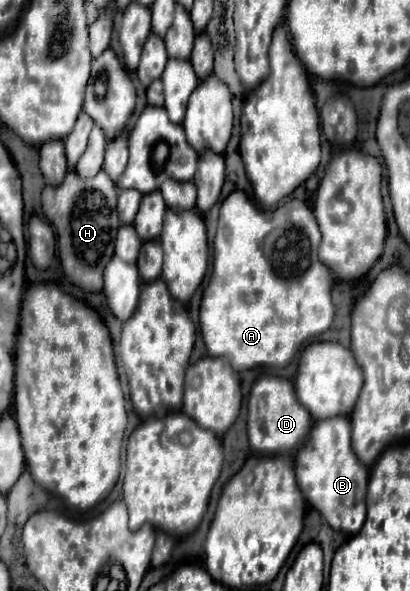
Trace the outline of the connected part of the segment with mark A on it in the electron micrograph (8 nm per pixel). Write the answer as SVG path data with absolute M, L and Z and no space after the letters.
M234 191L222 203L214 239L214 269L200 303L202 337L212 357L226 357L234 371L246 371L260 365L286 367L306 339L320 335L330 327L334 317L330 297L334 277L318 261L318 243L320 231L316 219L302 201L282 205L280 219L272 219L272 213L258 211L242 191Z

